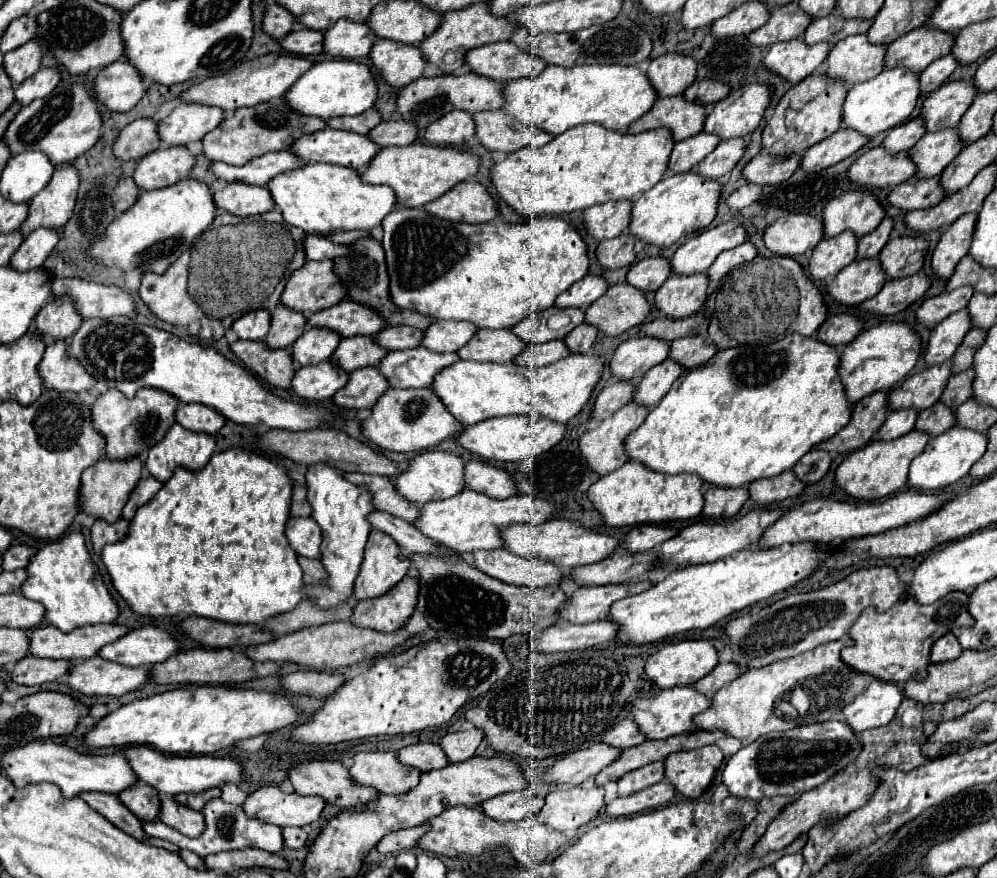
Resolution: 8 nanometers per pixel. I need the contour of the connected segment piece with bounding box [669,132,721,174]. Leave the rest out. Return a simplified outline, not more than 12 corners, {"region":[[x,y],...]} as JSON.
{"region":[[703,132],[677,142],[669,174],[693,170],[721,140]]}

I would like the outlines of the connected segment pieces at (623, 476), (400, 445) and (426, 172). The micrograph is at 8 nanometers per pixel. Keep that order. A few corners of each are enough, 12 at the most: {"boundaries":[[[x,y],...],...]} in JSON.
{"boundaries":[[[625,462],[589,488],[613,528],[691,520],[699,476]],[[389,388],[361,422],[381,450],[417,452],[457,432],[431,388]],[[429,144],[381,148],[359,174],[421,208],[477,172],[479,158]]]}

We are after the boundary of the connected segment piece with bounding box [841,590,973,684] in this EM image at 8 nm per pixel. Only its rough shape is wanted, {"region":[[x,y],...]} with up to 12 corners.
{"region":[[971,590],[921,608],[867,608],[841,658],[857,672],[925,680],[935,640],[973,626]]}

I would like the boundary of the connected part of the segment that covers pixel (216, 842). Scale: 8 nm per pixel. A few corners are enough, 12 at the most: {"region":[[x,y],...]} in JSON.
{"region":[[221,798],[203,808],[199,838],[163,822],[145,822],[149,836],[201,858],[223,850],[283,850],[283,828],[249,820]]}

